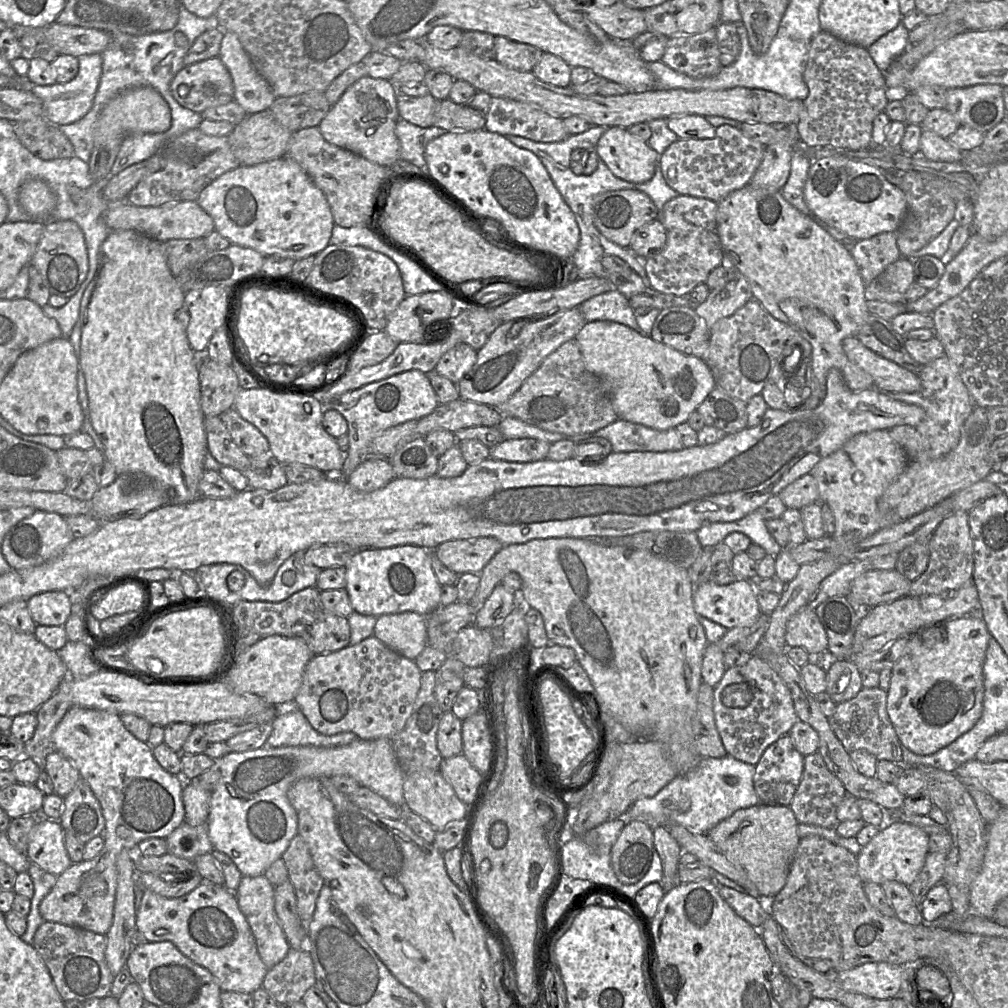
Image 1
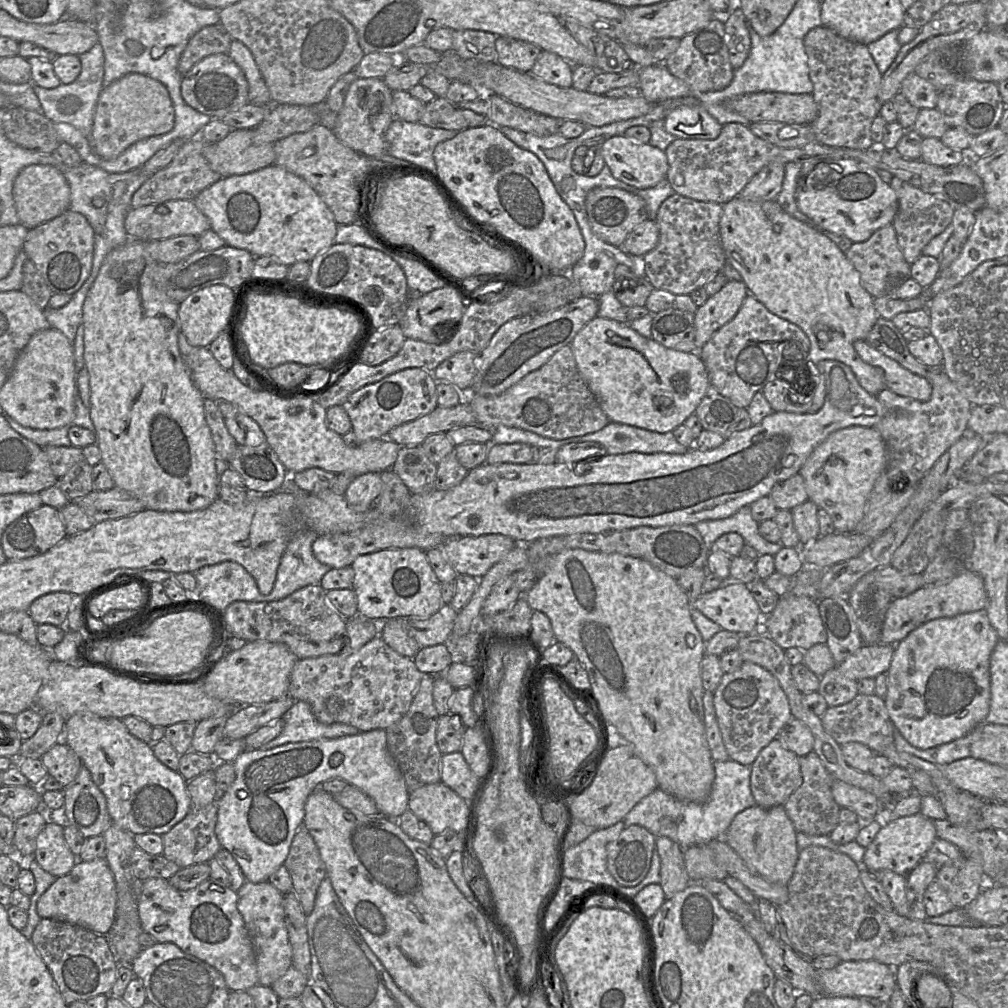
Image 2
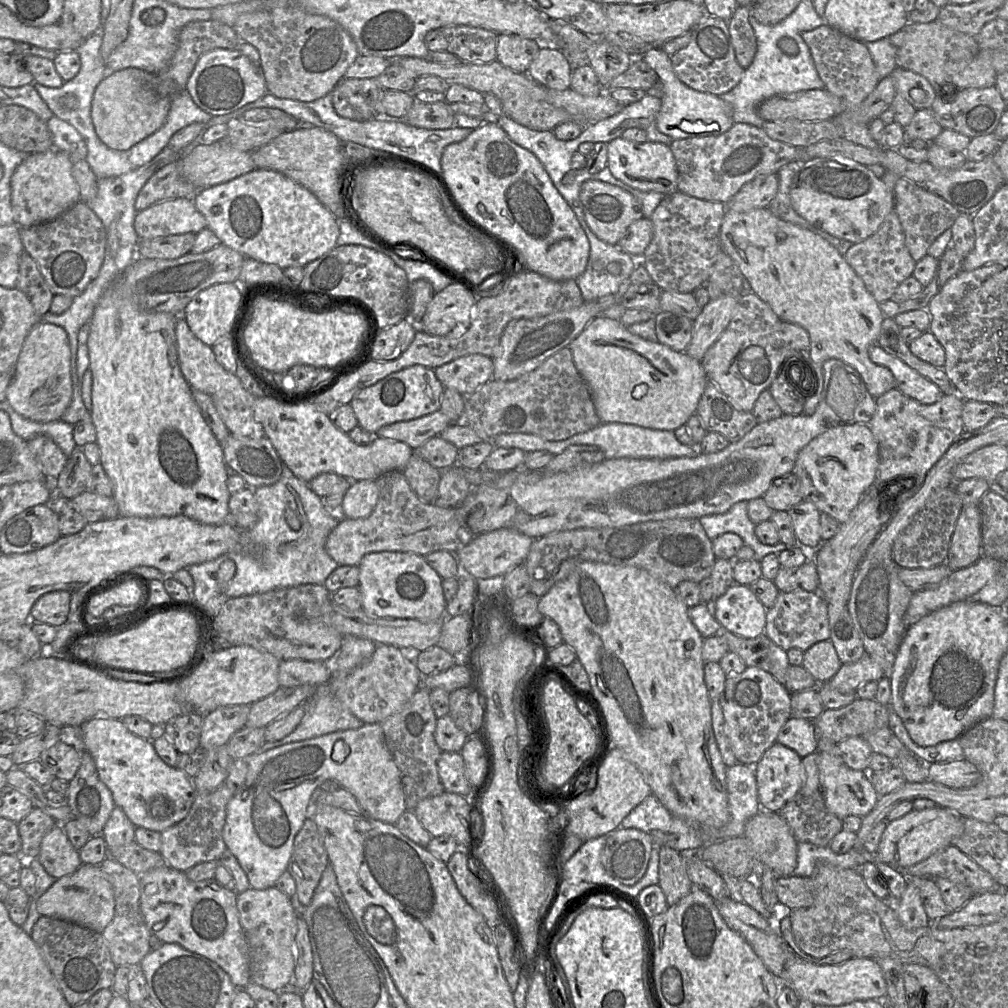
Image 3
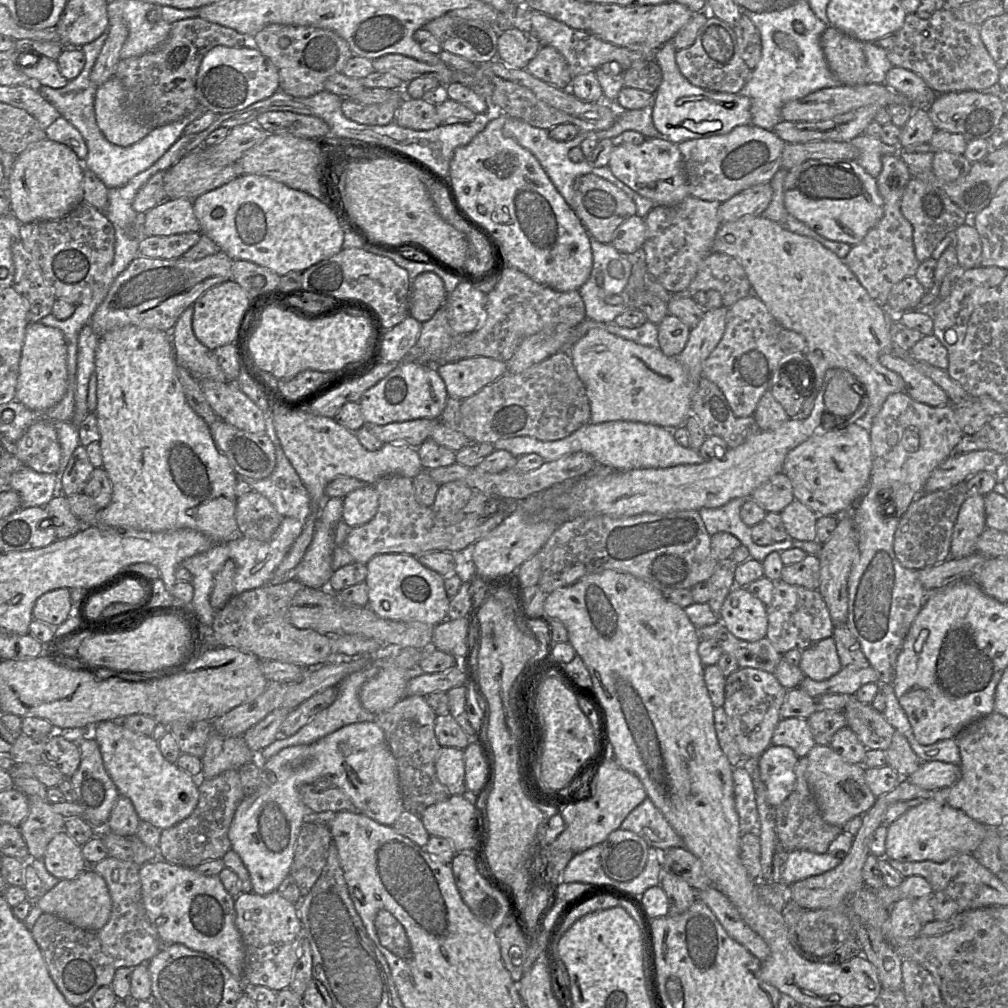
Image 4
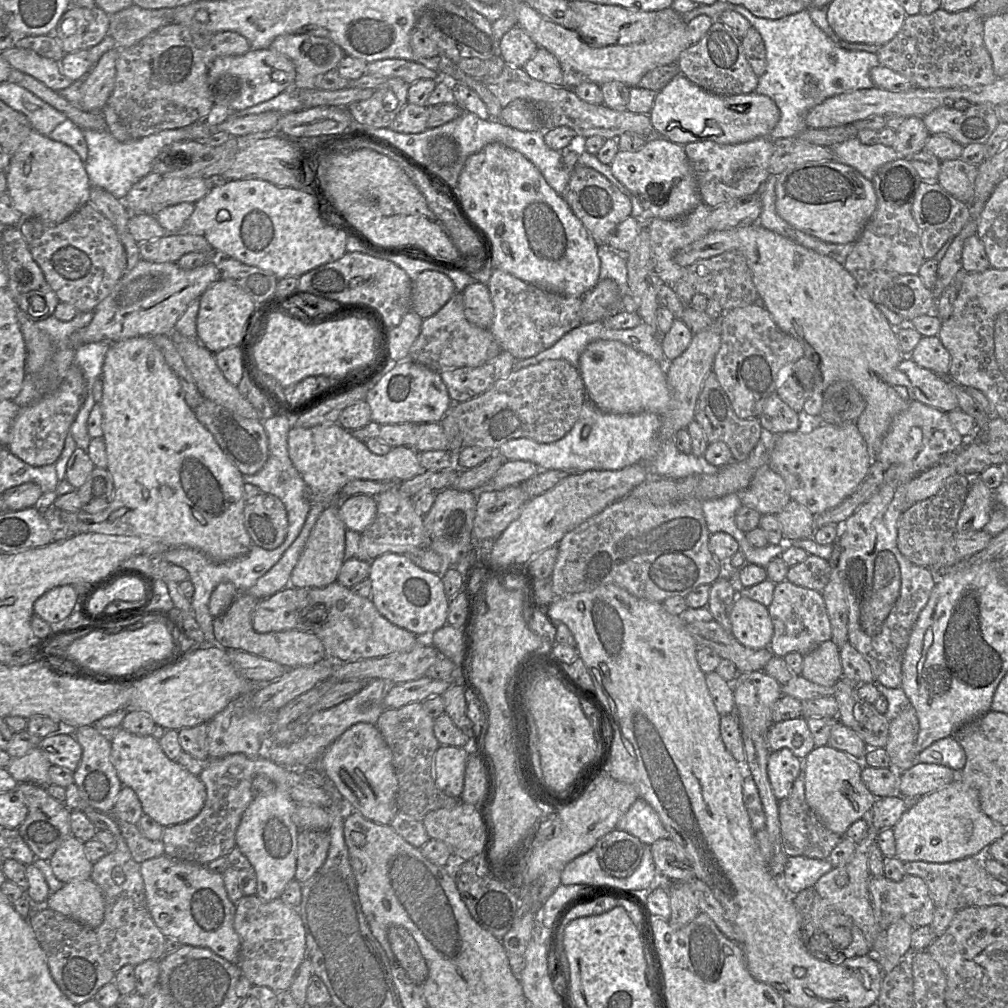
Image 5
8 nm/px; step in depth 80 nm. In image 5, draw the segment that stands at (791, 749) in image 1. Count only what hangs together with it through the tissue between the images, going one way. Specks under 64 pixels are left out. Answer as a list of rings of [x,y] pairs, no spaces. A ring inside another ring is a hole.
[[[789,749],[771,751],[768,757],[767,773],[773,793],[778,801],[785,799],[802,770],[802,760]]]

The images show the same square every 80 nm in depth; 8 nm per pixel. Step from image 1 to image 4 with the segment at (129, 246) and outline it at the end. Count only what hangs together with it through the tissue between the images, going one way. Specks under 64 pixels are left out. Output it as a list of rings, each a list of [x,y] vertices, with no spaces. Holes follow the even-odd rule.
[[[125,326],[105,333],[99,338],[95,353],[95,371],[97,380],[97,406],[94,411],[100,433],[100,448],[103,459],[102,468],[106,471],[112,484],[112,499],[95,516],[93,524],[99,528],[136,529],[149,532],[163,532],[188,528],[199,531],[216,543],[227,542],[239,535],[235,518],[237,495],[235,492],[238,475],[228,458],[216,447],[209,425],[190,407],[177,375],[177,362],[170,338],[170,333],[160,330]]]

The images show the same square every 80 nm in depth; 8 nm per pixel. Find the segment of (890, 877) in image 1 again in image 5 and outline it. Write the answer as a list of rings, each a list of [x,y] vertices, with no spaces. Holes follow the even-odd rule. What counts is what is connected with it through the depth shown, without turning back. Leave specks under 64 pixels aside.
[[[958,777],[948,785],[913,802],[893,827],[896,853],[902,862],[946,863],[971,856],[982,856],[986,848],[1001,838],[1006,827],[987,816],[980,807],[977,790]]]

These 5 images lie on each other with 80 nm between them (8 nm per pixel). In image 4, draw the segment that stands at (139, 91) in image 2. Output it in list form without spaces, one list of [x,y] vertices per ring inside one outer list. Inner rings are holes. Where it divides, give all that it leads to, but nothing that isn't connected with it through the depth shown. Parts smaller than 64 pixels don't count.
[[[116,76],[97,87],[94,110],[99,129],[110,143],[117,146],[131,146],[153,129],[130,116],[125,107],[124,87]]]

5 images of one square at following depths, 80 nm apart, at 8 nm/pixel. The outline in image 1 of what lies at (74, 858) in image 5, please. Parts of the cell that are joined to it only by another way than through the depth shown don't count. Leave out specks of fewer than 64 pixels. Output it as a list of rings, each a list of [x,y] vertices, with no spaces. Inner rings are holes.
[[[47,817],[39,818],[29,832],[26,855],[31,863],[35,863],[44,871],[56,876],[63,873],[71,864],[64,845],[64,829],[59,820]]]

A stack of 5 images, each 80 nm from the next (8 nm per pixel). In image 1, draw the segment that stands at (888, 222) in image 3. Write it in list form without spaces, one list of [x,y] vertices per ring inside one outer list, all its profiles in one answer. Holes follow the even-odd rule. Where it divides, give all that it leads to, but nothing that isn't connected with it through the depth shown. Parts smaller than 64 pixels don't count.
[[[883,232],[860,240],[850,251],[865,284],[879,276],[901,256],[896,232]]]

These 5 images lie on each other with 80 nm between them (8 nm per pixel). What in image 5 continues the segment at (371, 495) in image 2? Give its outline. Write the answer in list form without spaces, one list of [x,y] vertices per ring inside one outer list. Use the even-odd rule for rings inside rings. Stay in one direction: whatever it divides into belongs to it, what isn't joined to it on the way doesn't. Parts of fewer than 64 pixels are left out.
[[[356,494],[343,498],[338,509],[346,529],[361,533],[374,521],[377,503],[373,496]]]

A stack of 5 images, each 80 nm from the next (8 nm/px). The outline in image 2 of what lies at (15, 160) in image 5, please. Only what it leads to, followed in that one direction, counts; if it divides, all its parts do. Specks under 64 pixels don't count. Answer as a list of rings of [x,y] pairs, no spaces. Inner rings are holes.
[[[33,164],[22,169],[15,178],[13,198],[19,223],[31,229],[69,209],[70,188],[64,175],[57,168]]]

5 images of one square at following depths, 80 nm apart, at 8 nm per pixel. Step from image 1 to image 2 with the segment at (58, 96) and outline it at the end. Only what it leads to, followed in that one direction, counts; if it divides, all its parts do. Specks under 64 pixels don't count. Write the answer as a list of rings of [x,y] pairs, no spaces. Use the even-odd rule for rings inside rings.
[[[96,43],[90,50],[80,54],[81,71],[78,77],[69,84],[46,89],[33,84],[33,90],[41,104],[41,113],[53,123],[68,123],[77,128],[79,124],[93,126],[94,111],[98,97],[103,89],[104,54],[101,44]]]

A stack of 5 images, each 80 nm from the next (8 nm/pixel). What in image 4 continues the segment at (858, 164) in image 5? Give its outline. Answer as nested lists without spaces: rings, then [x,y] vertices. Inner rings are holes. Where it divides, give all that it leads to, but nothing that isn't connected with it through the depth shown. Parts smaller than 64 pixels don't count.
[[[860,135],[850,141],[859,150],[857,163],[873,178],[877,178],[882,170],[884,155],[898,155],[899,146],[890,146],[867,135]]]

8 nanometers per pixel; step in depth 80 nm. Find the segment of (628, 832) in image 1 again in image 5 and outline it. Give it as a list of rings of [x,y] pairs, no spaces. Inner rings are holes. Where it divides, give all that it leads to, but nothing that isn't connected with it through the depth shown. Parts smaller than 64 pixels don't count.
[[[614,829],[600,838],[593,849],[607,874],[625,878],[639,866],[644,844],[625,831]]]

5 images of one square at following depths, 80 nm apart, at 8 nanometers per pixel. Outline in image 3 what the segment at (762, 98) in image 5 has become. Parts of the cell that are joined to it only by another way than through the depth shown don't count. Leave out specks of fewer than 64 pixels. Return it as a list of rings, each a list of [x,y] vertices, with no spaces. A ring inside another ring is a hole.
[[[652,49],[643,54],[641,58],[659,77],[661,108],[657,115],[656,123],[660,132],[676,140],[696,136],[693,133],[680,129],[682,121],[690,121],[694,124],[698,120],[703,121],[706,125],[706,130],[701,132],[701,134],[697,134],[697,136],[701,137],[721,135],[733,126],[732,106],[720,96],[696,91],[682,83],[673,70],[671,56],[667,55],[661,49]]]

